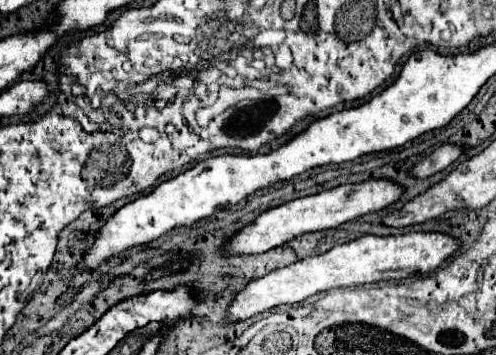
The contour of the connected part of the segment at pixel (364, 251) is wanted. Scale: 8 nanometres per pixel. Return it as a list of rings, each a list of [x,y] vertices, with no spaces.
[[[405,233],[391,237],[365,235],[351,243],[337,245],[323,255],[305,257],[293,265],[279,267],[259,279],[249,281],[241,291],[233,295],[233,301],[227,309],[225,321],[245,321],[253,315],[259,315],[267,309],[279,305],[301,303],[307,297],[315,295],[313,291],[323,291],[323,287],[353,287],[363,283],[375,283],[383,279],[405,279],[415,273],[427,273],[441,267],[441,263],[459,249],[459,241],[443,233]]]

